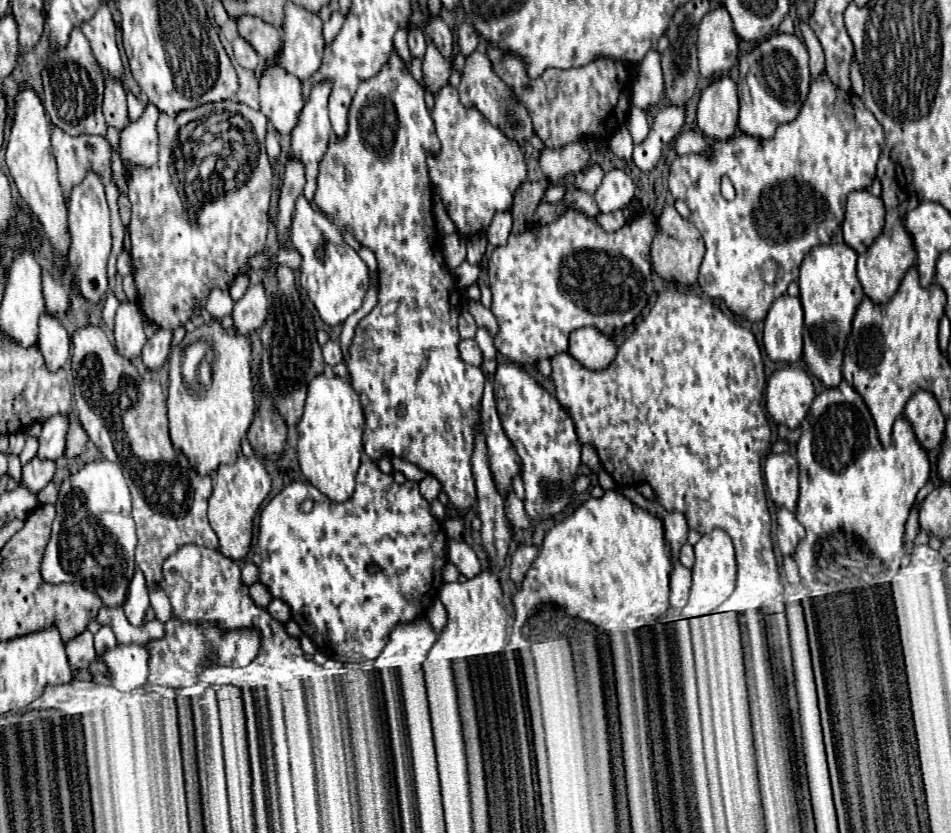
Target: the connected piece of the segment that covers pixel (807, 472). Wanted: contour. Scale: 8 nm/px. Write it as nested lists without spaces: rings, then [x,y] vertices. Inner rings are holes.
[[[842,380],[836,388],[824,388],[814,398],[800,430],[800,498],[796,516],[806,528],[806,536],[798,542],[794,560],[800,568],[802,584],[816,596],[824,596],[836,590],[834,582],[888,574],[884,566],[898,570],[904,556],[902,536],[910,508],[920,488],[930,480],[928,452],[920,446],[912,424],[900,416],[893,425],[890,447],[882,448],[868,406]],[[848,534],[860,536],[876,558]]]

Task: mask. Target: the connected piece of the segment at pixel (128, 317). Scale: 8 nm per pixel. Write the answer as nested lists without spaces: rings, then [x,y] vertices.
[[[124,300],[120,304],[116,312],[114,338],[116,338],[116,350],[124,358],[132,360],[142,352],[146,336],[144,336],[144,316],[142,310],[138,308],[138,302]]]

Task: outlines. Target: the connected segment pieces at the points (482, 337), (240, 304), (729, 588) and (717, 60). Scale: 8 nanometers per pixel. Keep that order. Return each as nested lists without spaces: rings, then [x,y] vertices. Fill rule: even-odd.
[[[478,328],[476,338],[474,338],[484,354],[484,360],[496,358],[496,348],[494,348],[494,336],[488,332],[488,328]]]
[[[262,282],[252,284],[248,288],[248,292],[234,304],[234,326],[240,334],[248,336],[250,332],[254,332],[258,326],[264,324],[266,314],[268,314],[268,304],[270,298],[266,294],[266,288]]]
[[[720,528],[712,530],[710,534],[704,534],[696,546],[696,562],[692,568],[692,590],[690,590],[690,600],[682,608],[684,618],[694,618],[694,616],[704,616],[712,614],[716,606],[720,606],[736,588],[736,550],[732,546],[732,538]]]
[[[724,6],[710,10],[700,26],[698,26],[698,42],[696,42],[696,50],[698,50],[698,66],[700,66],[700,74],[704,78],[710,78],[714,72],[720,70],[730,70],[736,62],[738,62],[738,38],[732,30],[732,20],[728,16],[728,12],[724,10]]]

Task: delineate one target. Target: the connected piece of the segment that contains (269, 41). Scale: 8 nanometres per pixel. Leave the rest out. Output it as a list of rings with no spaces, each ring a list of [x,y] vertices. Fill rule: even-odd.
[[[248,14],[238,16],[234,22],[238,28],[238,34],[258,52],[258,56],[268,60],[276,56],[276,52],[280,50],[280,32],[272,24]]]

